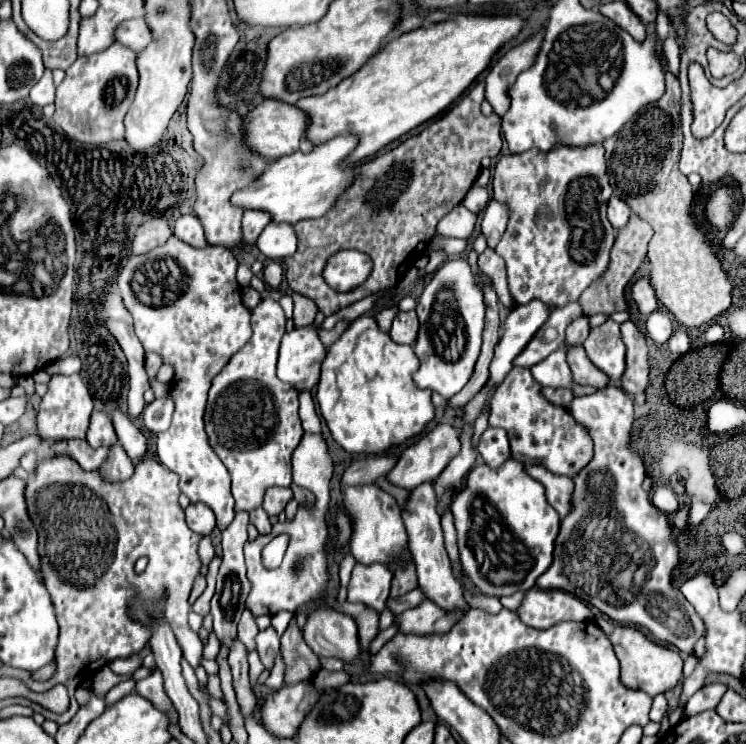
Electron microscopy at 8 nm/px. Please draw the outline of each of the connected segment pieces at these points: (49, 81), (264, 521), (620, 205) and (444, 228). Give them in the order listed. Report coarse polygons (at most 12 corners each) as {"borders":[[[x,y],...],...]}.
{"borders":[[[49,70],[31,88],[31,102],[47,106],[55,100],[55,84]],[[263,508],[251,510],[251,522],[259,534],[271,532],[269,516]],[[613,196],[609,200],[609,222],[619,230],[629,222],[629,206]],[[463,204],[437,224],[437,234],[469,238],[477,216]]]}

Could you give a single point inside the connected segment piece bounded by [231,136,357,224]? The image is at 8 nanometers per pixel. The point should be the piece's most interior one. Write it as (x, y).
(299, 186)

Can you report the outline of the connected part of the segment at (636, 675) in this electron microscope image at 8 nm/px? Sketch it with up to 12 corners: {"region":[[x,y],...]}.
{"region":[[605,616],[621,680],[657,696],[683,682],[679,652]]}

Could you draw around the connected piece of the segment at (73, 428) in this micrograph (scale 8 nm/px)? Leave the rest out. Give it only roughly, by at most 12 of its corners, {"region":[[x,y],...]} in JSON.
{"region":[[53,374],[43,440],[85,438],[93,400],[81,374]]}

